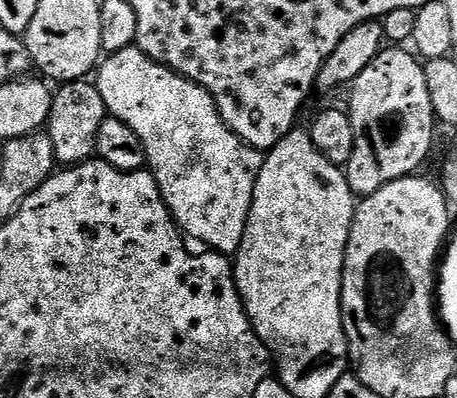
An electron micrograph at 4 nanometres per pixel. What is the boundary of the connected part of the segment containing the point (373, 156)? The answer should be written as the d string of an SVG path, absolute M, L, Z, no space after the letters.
M392 45L381 50L380 54L362 69L362 73L350 84L352 104L346 107L354 125L354 153L346 165L348 184L352 194L367 197L378 189L399 179L407 179L428 159L432 151L432 134L438 128L436 110L430 101L430 89L426 89L424 63L411 50L400 45Z

